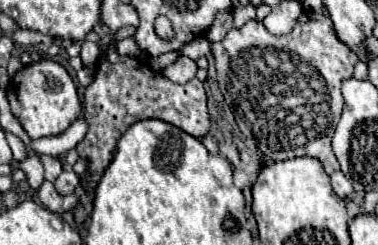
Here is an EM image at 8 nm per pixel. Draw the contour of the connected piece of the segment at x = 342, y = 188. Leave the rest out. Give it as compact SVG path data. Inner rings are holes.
M336 170L336 172L330 174L330 182L332 182L332 190L334 190L340 198L346 200L346 198L352 194L352 184L350 184L350 180L348 180L340 170Z

